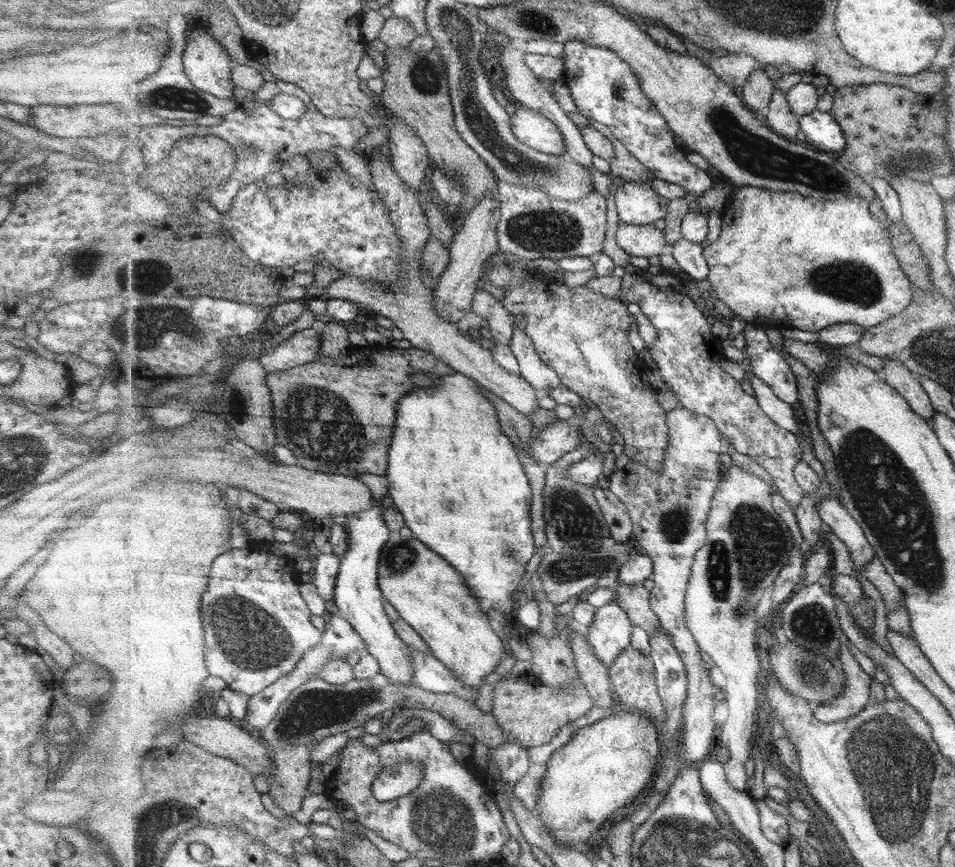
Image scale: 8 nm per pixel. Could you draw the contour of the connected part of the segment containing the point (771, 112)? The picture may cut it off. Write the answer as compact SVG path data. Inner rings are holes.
M776 88L766 115L770 128L791 141L799 141L802 139L801 117L791 110L787 92L783 92L783 88Z

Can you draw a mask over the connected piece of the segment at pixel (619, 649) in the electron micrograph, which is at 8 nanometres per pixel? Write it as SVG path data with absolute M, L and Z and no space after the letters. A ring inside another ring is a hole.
M616 602L607 604L607 606L601 606L601 608L597 609L596 620L588 625L588 632L586 633L587 642L593 646L593 652L597 654L597 658L610 666L631 644L633 625L627 611Z

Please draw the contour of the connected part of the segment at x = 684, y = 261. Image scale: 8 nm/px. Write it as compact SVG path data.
M683 237L670 251L681 270L693 279L705 280L710 275L710 265L701 243L691 242Z

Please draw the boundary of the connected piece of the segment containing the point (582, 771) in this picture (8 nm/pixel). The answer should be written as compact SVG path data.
M622 710L615 715L608 714L590 726L581 727L571 737L567 745L557 750L547 764L547 774L538 785L539 800L536 814L545 827L553 833L563 846L582 847L579 842L588 843L591 836L605 824L617 808L631 804L651 782L655 774L655 764L659 762L661 744L657 728L651 719L635 711Z

